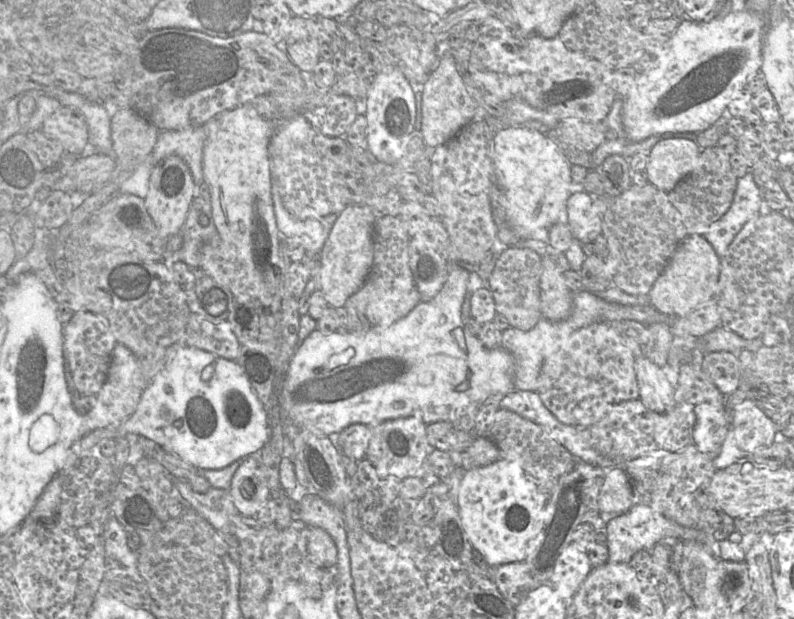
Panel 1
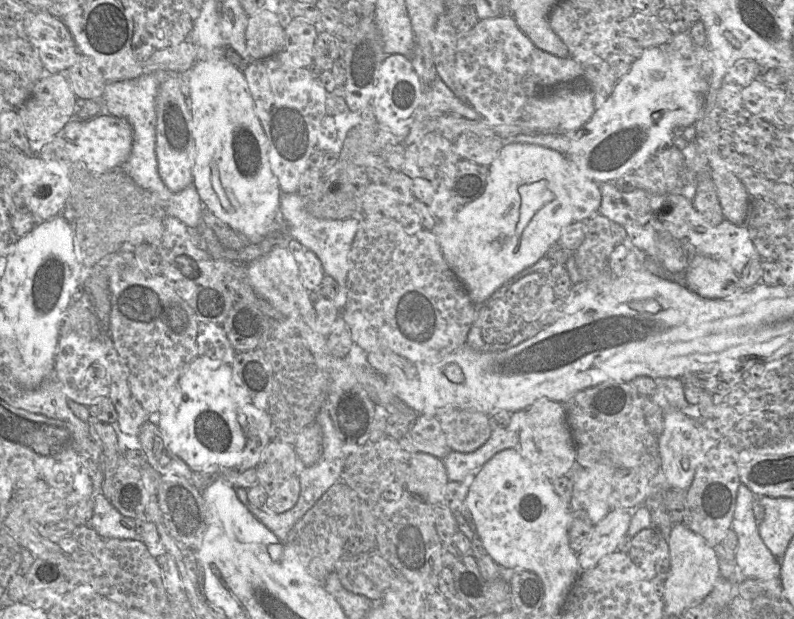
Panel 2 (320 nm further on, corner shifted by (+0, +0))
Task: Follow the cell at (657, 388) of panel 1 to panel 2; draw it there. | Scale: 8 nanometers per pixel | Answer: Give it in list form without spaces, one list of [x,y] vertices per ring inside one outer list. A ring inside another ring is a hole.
[[[666,408],[663,432],[657,437],[657,443],[661,469],[665,473],[668,484],[685,491],[691,485],[706,452],[706,435],[699,422],[679,409]]]

